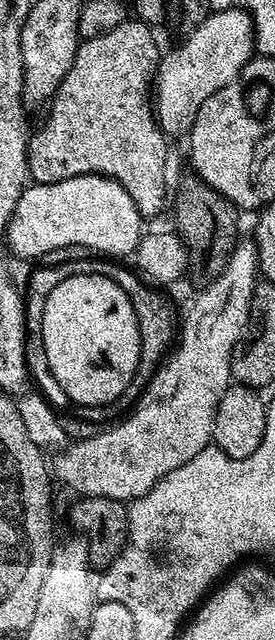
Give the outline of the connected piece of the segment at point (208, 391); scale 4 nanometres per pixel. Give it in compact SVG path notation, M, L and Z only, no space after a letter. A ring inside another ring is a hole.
M238 242L229 254L225 268L209 282L213 283L202 289L201 296L194 301L193 308L189 311L189 316L186 319L184 316L179 327L179 338L171 354L154 372L132 410L120 421L98 430L101 431L98 435L89 435L78 443L70 442L64 449L56 452L56 482L58 479L59 482L66 483L71 490L78 491L76 494L81 497L90 495L132 501L143 497L163 476L179 469L179 465L191 461L191 457L210 446L215 409L219 405L219 397L223 397L223 393L231 386L231 357L246 334L249 306L259 282L256 246L252 242Z

